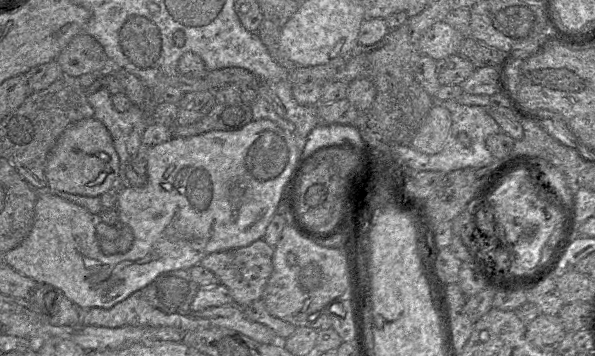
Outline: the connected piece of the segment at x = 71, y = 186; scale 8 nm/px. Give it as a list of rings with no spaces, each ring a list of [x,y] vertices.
[[[95,118],[83,119],[67,127],[46,160],[48,187],[70,194],[97,197],[118,182],[119,156],[105,125]]]

